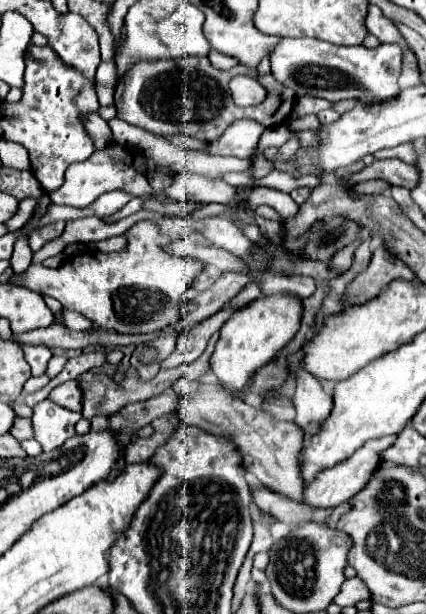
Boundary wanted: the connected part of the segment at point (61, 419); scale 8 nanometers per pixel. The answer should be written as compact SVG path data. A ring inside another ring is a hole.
M42 400L34 406L34 414L30 418L34 440L40 442L42 452L52 452L54 448L60 448L68 438L74 436L74 424L80 418L82 414L64 410L54 402Z

